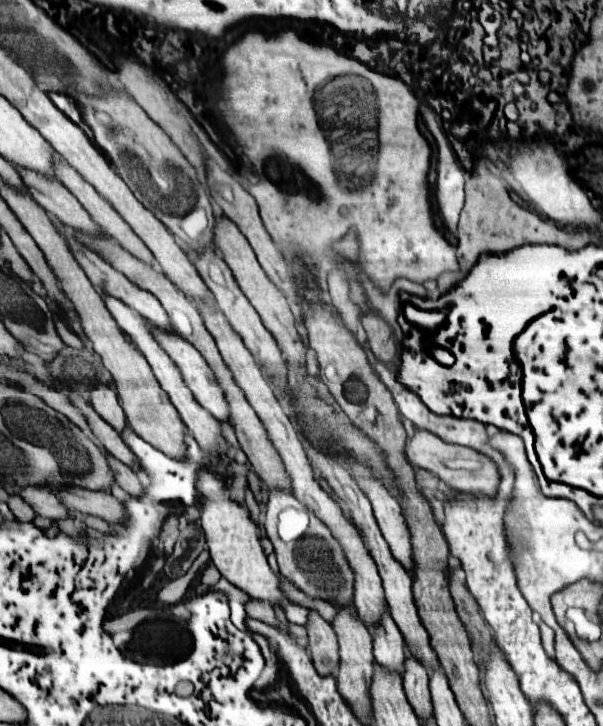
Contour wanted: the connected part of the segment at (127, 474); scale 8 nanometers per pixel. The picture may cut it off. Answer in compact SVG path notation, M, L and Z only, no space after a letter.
M106 452L106 460L108 460L110 470L114 472L116 484L118 484L124 492L128 492L130 496L140 496L144 488L142 488L142 480L138 478L138 474L136 474L130 466L126 466L124 462L118 462L118 458L114 458L114 456L108 454L108 452Z

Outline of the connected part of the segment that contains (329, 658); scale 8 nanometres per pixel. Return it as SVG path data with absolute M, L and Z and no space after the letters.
M310 610L308 614L308 650L314 660L316 670L324 674L336 674L338 672L338 644L336 634L332 630L332 624L326 622L318 610Z

